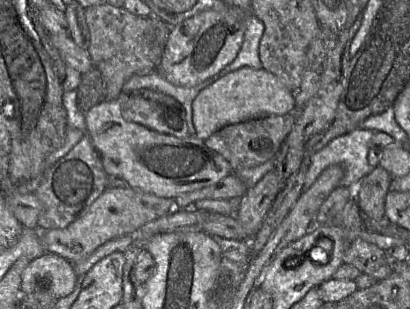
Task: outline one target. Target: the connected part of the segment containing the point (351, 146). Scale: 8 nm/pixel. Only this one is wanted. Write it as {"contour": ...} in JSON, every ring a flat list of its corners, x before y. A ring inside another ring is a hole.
{"contour":[[355,129,331,140,315,153,305,176,303,192,331,165,341,165,344,168,340,186,355,188,373,169,368,163,367,155,369,142,376,132,380,131]]}

